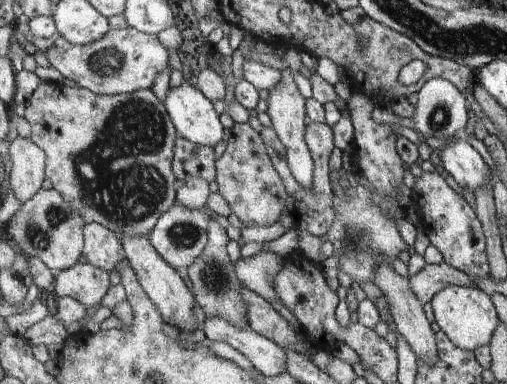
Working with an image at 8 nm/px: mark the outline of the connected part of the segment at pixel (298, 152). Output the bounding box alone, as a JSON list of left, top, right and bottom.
[268,68,312,188]

